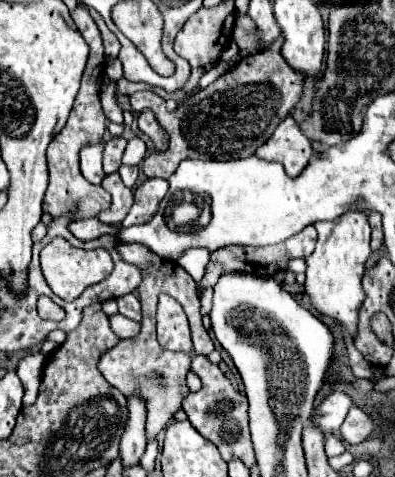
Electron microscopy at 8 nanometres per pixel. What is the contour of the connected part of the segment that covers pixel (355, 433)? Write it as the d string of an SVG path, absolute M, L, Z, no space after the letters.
M351 406L345 422L341 424L341 436L349 444L361 444L375 432L375 426L377 424L371 414L367 414L357 406Z

